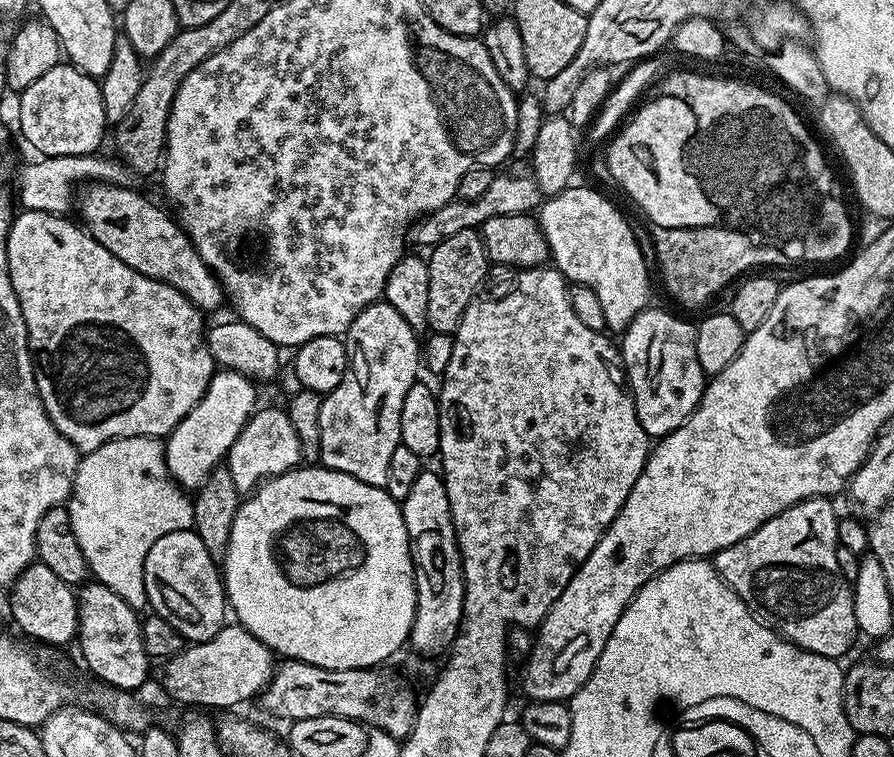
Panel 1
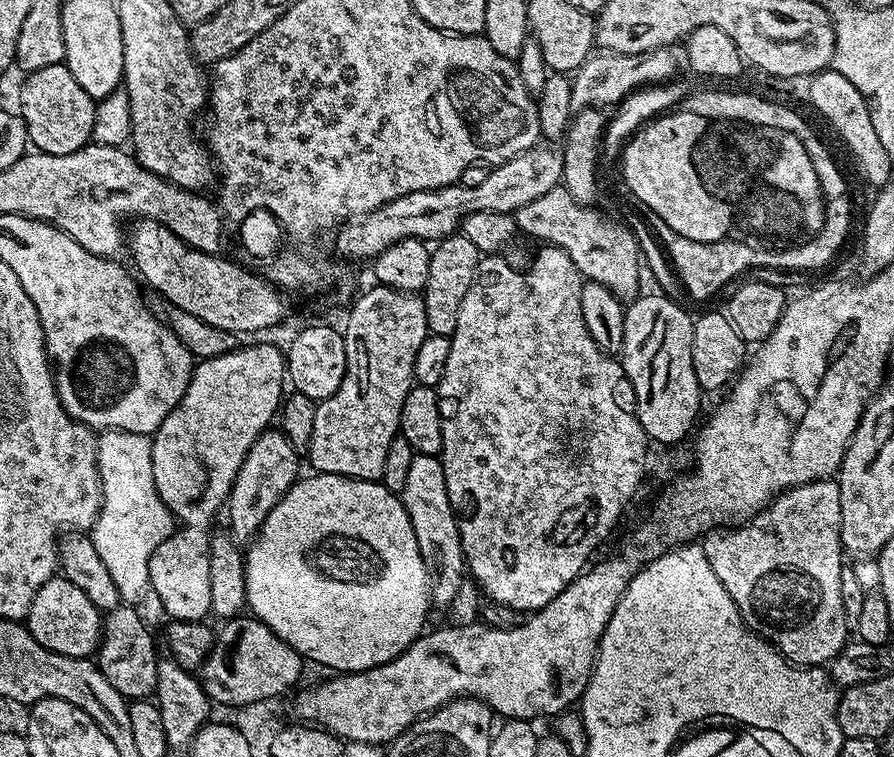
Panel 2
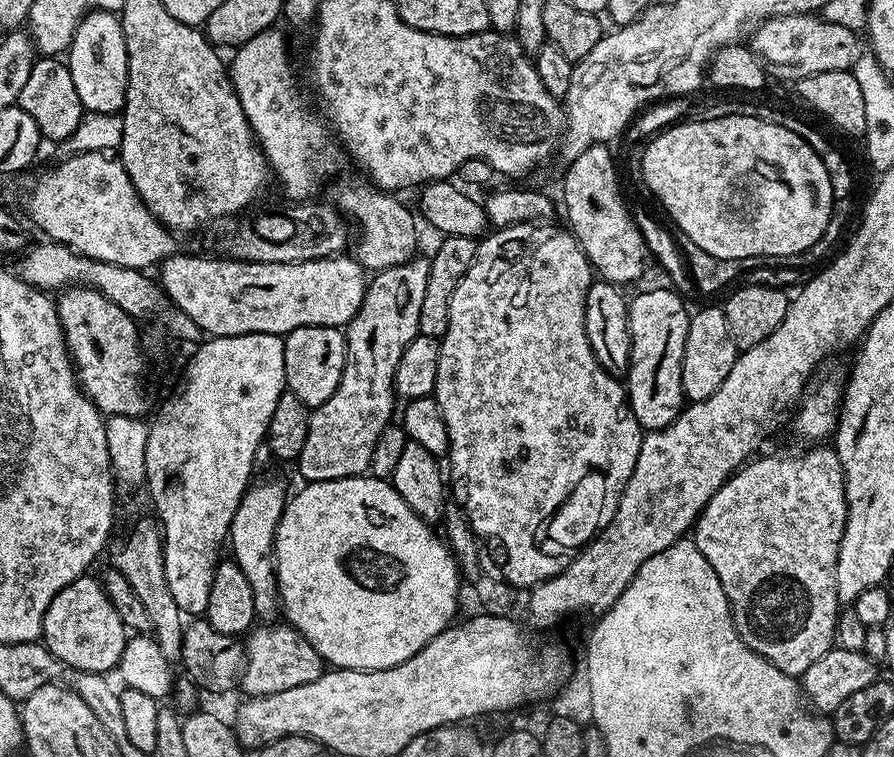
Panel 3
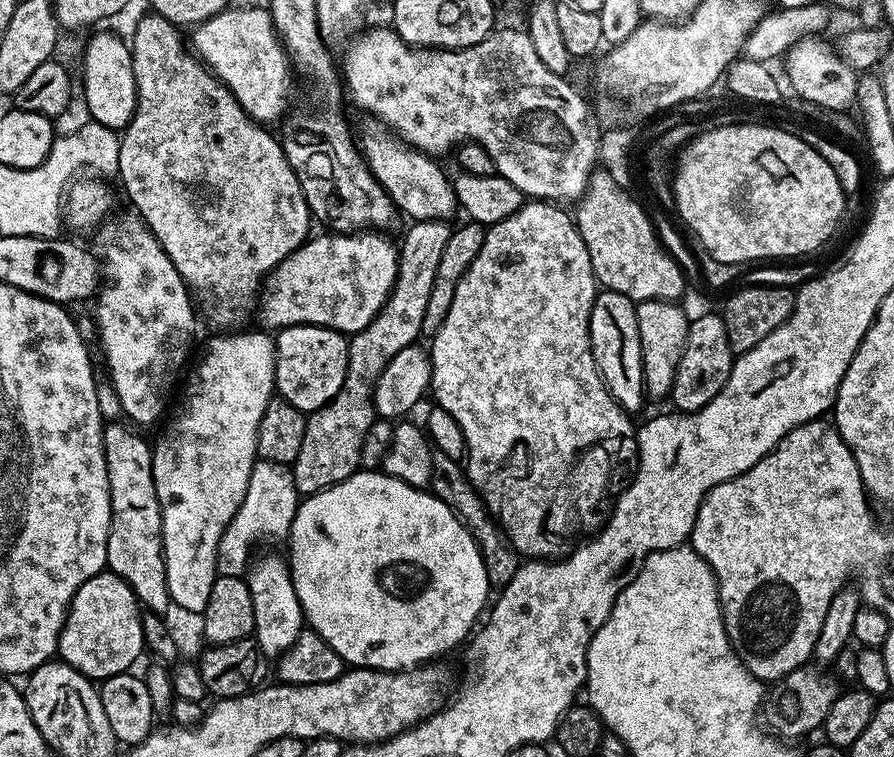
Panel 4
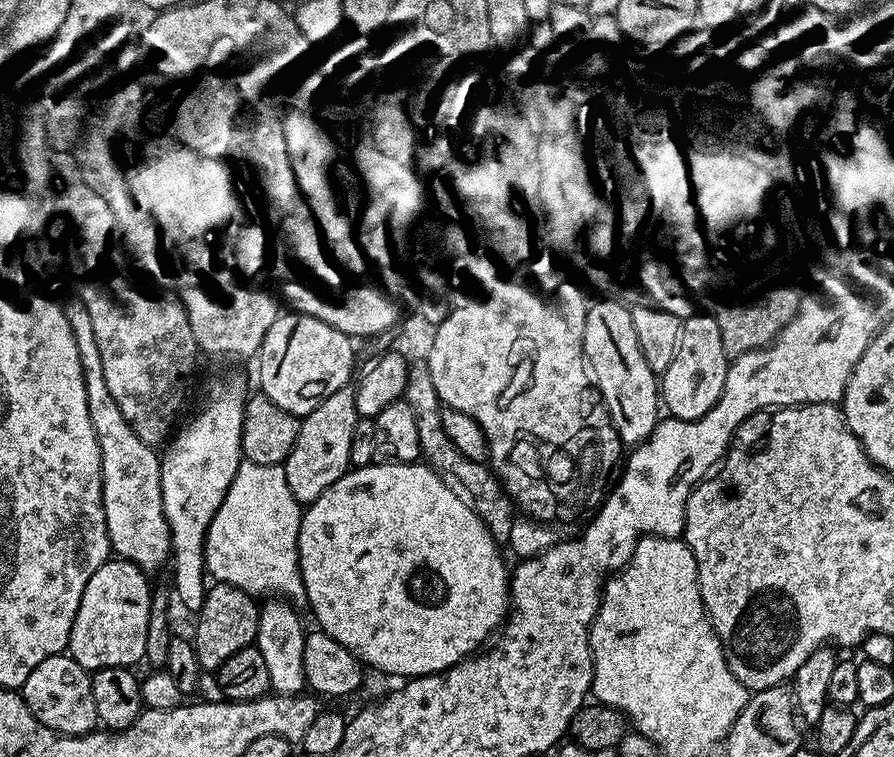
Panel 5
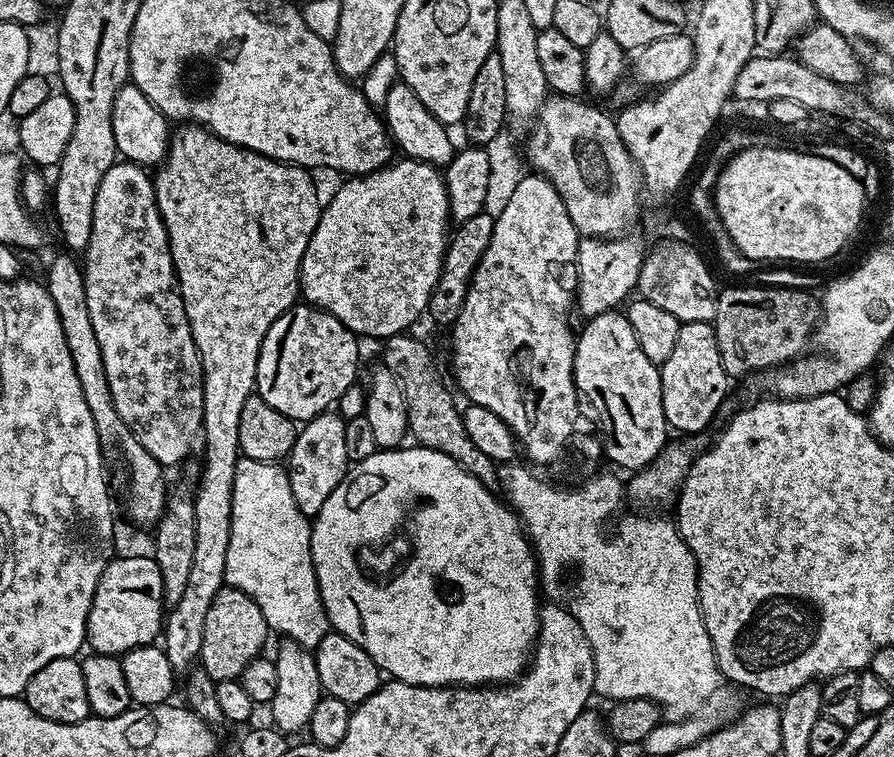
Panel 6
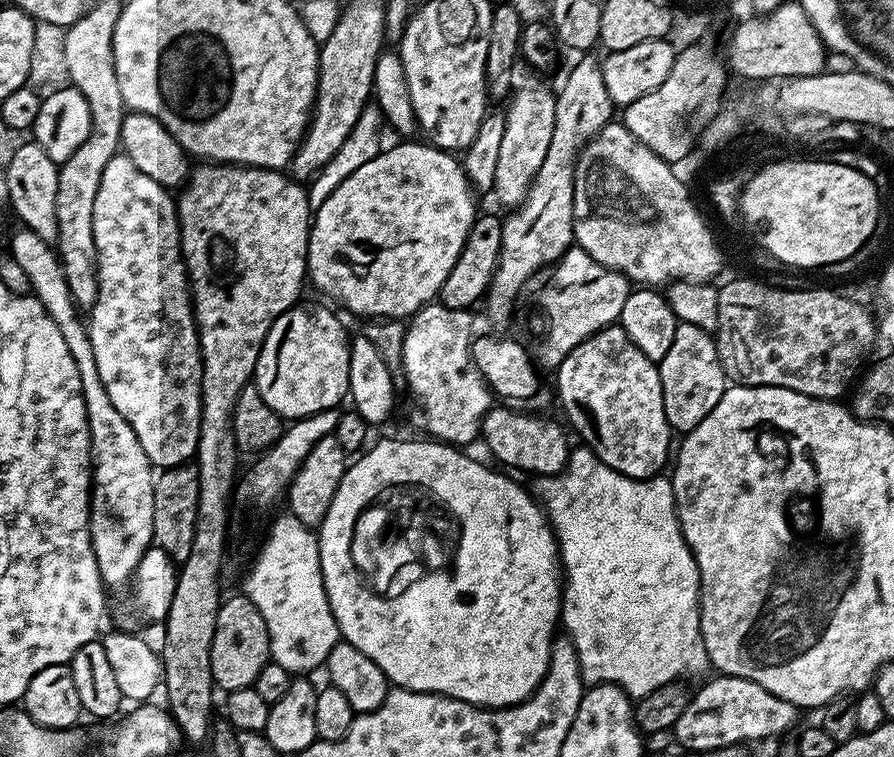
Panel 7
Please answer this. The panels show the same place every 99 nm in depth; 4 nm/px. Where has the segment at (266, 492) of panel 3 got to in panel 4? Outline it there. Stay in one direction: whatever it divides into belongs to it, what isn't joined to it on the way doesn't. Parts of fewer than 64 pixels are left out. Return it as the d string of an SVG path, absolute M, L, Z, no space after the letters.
M272 552L266 553L265 556L258 556L249 563L246 569L250 602L254 602L254 626L252 630L256 645L260 647L260 651L264 653L265 657L278 658L283 652L290 651L294 646L298 634L305 631L306 621L302 606L298 602L298 593L294 591L292 571L288 569L287 559L283 555L275 556Z

